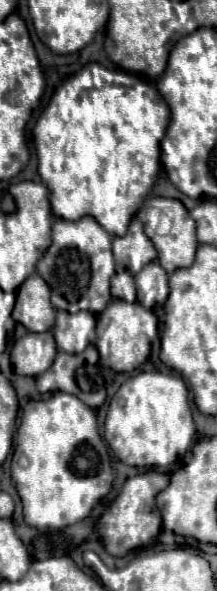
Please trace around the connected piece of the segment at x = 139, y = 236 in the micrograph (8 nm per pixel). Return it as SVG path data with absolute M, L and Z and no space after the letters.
M139 218L131 220L131 226L125 236L113 238L113 254L116 270L129 270L131 274L137 274L145 264L157 258L157 250L145 234L143 222Z

